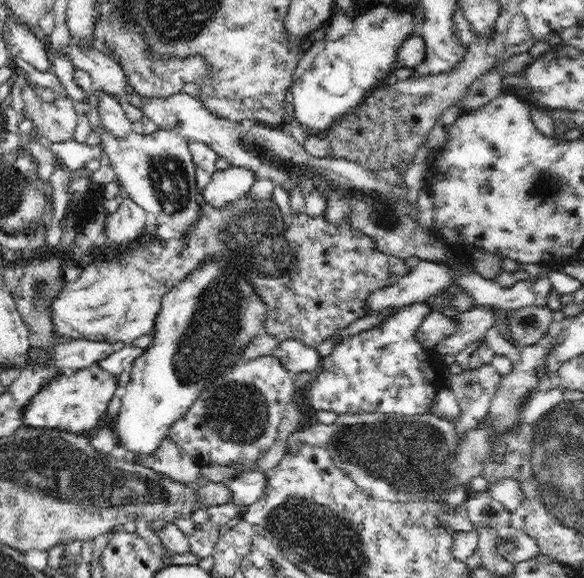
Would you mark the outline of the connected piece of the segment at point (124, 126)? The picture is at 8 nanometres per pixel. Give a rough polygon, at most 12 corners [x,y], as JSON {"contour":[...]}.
{"contour":[[112,93],[97,95],[99,124],[114,137],[132,130],[122,104]]}

